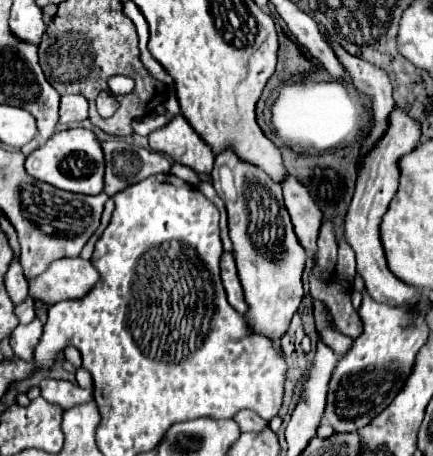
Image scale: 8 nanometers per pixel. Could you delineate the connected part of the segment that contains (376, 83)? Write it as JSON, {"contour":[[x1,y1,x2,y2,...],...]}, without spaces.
{"contour":[[327,37,329,45,333,47,337,59,341,61,343,69,347,69,347,77,351,79,351,83,355,85,357,91,365,93,371,101,371,109,373,109,373,119,375,125,369,131,367,139,363,141,363,153,367,153,375,141,381,139,383,131,387,129,387,117,395,107,393,95,391,95,391,83,387,73,383,73,383,69,379,69,377,65,371,65,359,57,349,55,347,51,341,49,341,45,335,45,329,37]]}

